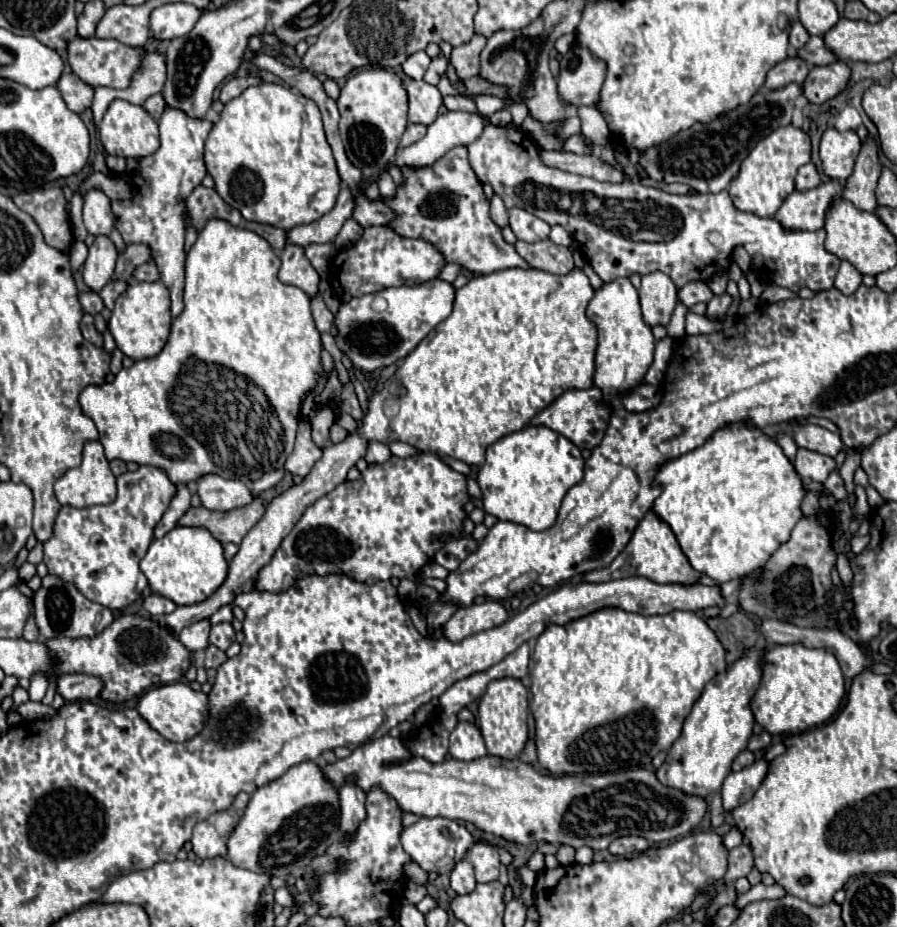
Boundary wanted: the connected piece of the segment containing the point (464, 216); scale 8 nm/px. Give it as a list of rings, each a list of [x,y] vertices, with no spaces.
[[[464,145],[450,149],[430,167],[402,167],[402,175],[404,185],[396,187],[396,195],[382,199],[394,211],[394,219],[388,223],[394,233],[404,239],[428,241],[444,255],[446,263],[456,263],[476,275],[508,267],[528,267],[514,245],[502,239],[500,227],[490,219],[490,201],[470,167]]]

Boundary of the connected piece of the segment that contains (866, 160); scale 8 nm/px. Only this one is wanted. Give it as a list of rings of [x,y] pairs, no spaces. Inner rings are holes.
[[[868,139],[862,145],[862,151],[858,155],[854,173],[844,183],[844,199],[854,203],[856,209],[876,213],[876,183],[880,177],[880,165],[876,159],[876,145],[872,139]]]

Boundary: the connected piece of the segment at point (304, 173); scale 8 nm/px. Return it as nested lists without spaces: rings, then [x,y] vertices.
[[[262,83],[248,87],[242,95],[228,101],[220,113],[220,121],[214,123],[204,151],[206,169],[214,179],[218,195],[248,221],[266,225],[278,225],[284,231],[318,221],[326,215],[340,193],[340,177],[336,173],[336,161],[324,135],[322,119],[314,101],[304,95],[292,93],[292,89],[278,83]]]

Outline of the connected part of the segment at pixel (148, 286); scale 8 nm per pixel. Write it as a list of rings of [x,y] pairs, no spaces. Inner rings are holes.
[[[134,281],[128,285],[126,293],[122,293],[112,309],[112,317],[108,321],[108,329],[116,341],[116,347],[130,359],[148,359],[156,357],[162,351],[162,345],[170,333],[170,293],[166,285],[158,283],[140,283]]]

